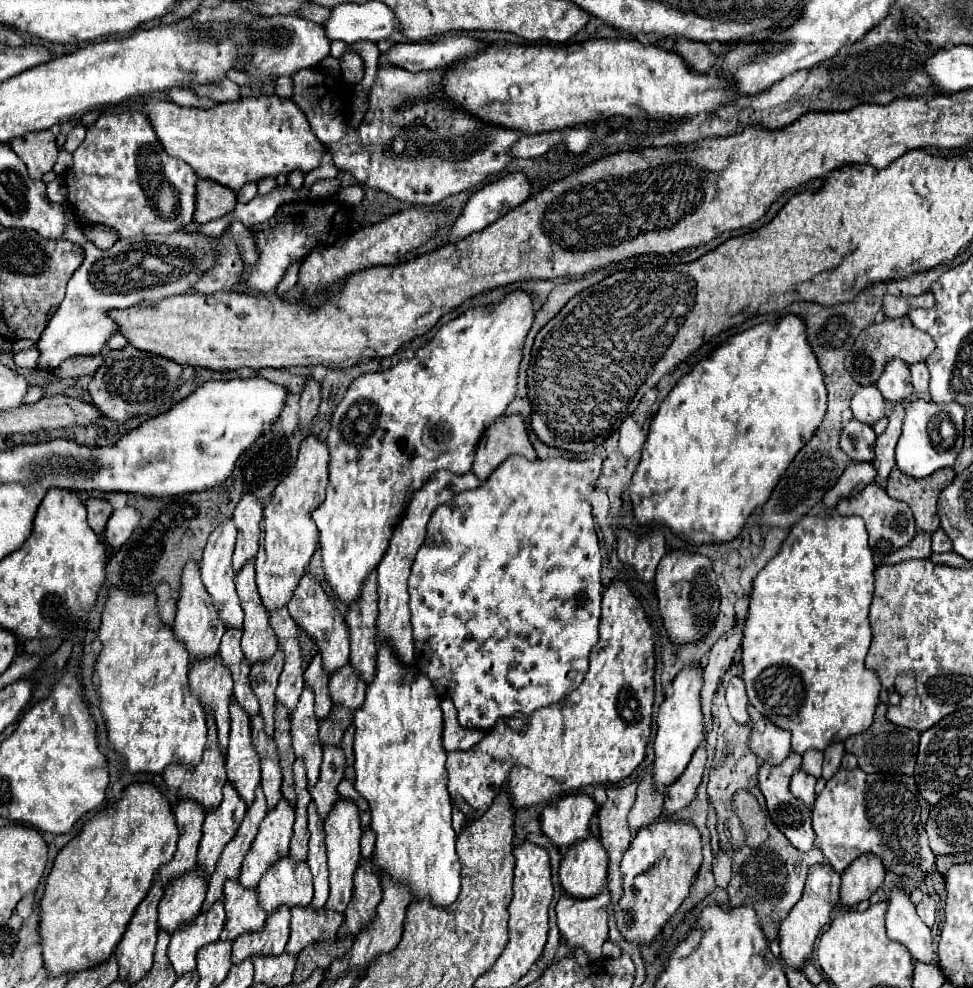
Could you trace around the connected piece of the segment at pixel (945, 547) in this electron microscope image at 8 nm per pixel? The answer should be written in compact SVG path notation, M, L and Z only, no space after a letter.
M938 529L938 531L932 533L932 551L934 551L934 553L946 553L946 551L952 551L950 539L948 539L948 535L946 535L942 529Z

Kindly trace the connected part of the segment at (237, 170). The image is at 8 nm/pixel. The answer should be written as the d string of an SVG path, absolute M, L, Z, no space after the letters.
M276 95L220 103L212 109L180 107L156 99L148 99L144 107L166 153L186 161L198 177L212 179L232 191L240 191L242 185L258 183L268 177L276 179L282 173L290 175L292 171L302 171L308 175L320 167L326 153L326 147L314 137L298 105Z

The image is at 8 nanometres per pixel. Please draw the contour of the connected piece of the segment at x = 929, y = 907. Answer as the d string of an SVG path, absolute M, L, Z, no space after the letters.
M924 895L922 901L918 903L918 915L922 917L922 921L932 927L934 921L936 921L936 905L934 905L934 899L930 895Z

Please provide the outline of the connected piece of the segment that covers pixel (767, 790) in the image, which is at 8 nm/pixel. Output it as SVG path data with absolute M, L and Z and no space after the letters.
M790 753L780 765L768 765L768 763L762 763L758 767L758 785L760 785L760 791L762 795L766 797L766 805L768 805L768 813L774 821L774 825L788 837L788 841L798 849L798 851L810 851L812 845L814 845L814 831L812 831L812 815L810 811L796 799L792 797L788 785L790 785L790 779L792 775L800 769L802 765L802 755L800 753Z

